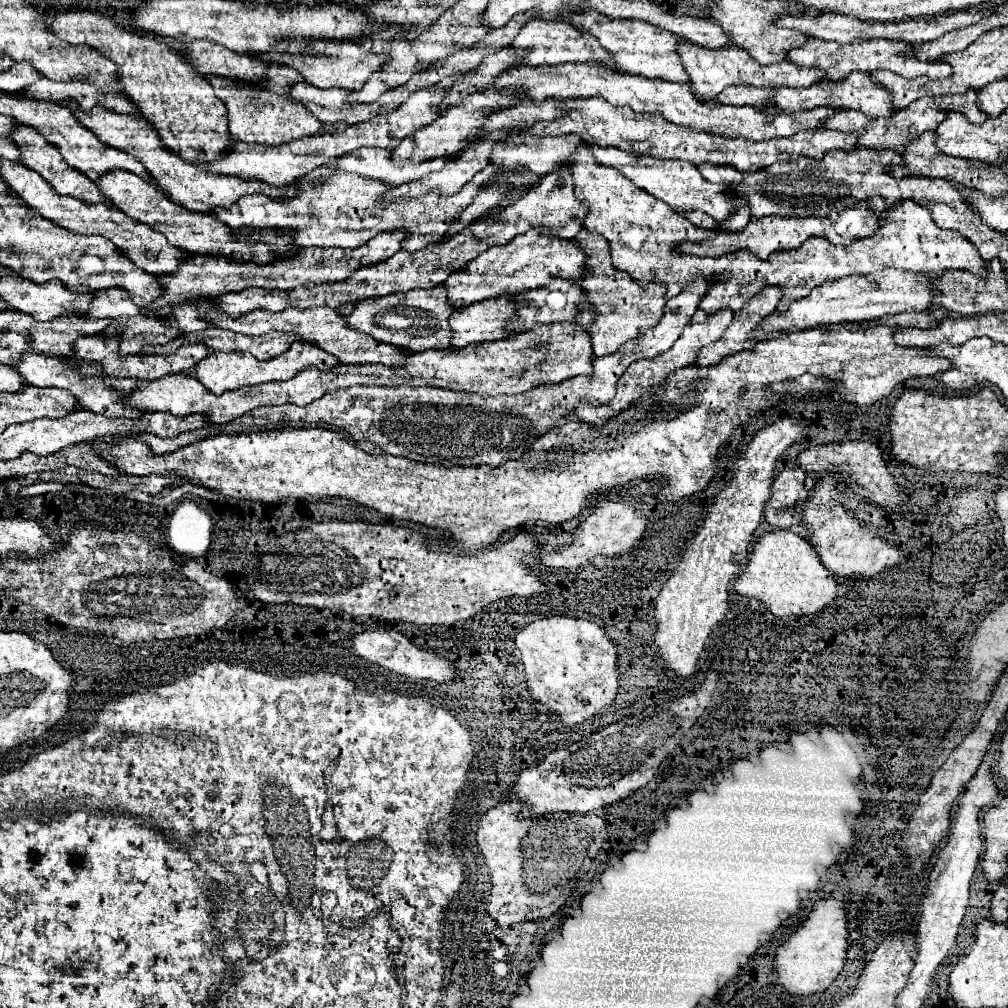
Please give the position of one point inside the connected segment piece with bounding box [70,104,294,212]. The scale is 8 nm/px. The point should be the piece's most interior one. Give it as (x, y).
(189, 186)

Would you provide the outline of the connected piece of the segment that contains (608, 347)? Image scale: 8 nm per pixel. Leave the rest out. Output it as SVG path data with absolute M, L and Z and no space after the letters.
M582 228L576 240L588 254L588 270L592 270L588 278L580 280L580 286L584 286L590 302L596 306L596 312L598 312L598 318L592 324L592 330L588 330L592 338L594 356L608 356L608 354L614 354L624 342L636 340L642 332L648 332L652 326L656 326L656 322L660 322L664 314L664 304L666 304L666 298L664 298L666 286L656 282L642 286L634 278L630 278L628 272L618 270L610 262L608 242L598 234L592 234Z

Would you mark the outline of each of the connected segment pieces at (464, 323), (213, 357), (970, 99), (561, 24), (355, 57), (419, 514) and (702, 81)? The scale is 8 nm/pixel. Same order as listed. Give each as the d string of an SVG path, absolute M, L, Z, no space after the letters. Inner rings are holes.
M504 294L474 302L468 308L452 314L450 328L454 330L454 338L450 348L508 338L504 334L504 318L508 318L508 310L512 310L512 306L508 306L508 294Z
M296 344L290 346L290 350L286 350L284 354L270 358L270 360L256 360L252 358L252 354L208 354L200 364L194 366L192 374L198 382L202 382L212 394L222 394L226 390L238 390L242 386L254 386L254 384L262 384L262 382L272 382L272 380L290 380L294 378L300 370L304 368L318 368L318 370L330 370L332 366L340 364L336 356L330 356L328 352L320 350L318 346L312 344Z
M970 90L964 96L954 96L954 100L948 108L962 112L970 122L984 122L986 120L986 114L982 110L978 110L978 106L976 106L976 92L974 90Z
M534 18L526 22L510 48L514 48L518 54L524 54L516 62L516 66L554 66L554 64L566 64L566 62L606 62L608 60L608 54L604 54L596 38L576 32L564 20L540 22L538 18Z
M364 38L358 43L318 41L313 50L316 54L288 54L286 50L270 50L264 54L258 54L266 62L284 62L288 66L294 66L302 72L304 80L308 84L318 88L346 88L346 90L360 90L368 77L378 71L384 64L386 57L371 53L373 44L370 38Z
M836 324L836 326L820 326L820 328L794 330L794 332L788 332L788 334L780 336L780 338L764 340L764 342L756 344L752 350L742 350L742 352L738 352L738 354L732 354L732 356L728 356L728 358L722 358L722 360L720 360L718 364L714 364L714 366L706 366L706 368L702 368L702 366L686 366L686 368L676 370L674 374L670 374L670 376L666 378L664 386L652 386L652 390L650 390L646 396L642 396L640 400L636 400L632 406L628 406L628 408L626 408L626 410L622 410L620 414L612 416L612 418L610 418L608 422L604 422L600 428L598 428L598 426L594 426L594 424L582 422L582 420L566 422L566 424L562 424L562 426L554 426L554 428L550 428L544 436L536 438L536 442L534 442L534 444L524 452L524 456L522 456L520 460L506 460L504 464L500 464L500 466L496 466L496 468L492 468L492 466L470 466L470 468L466 468L466 466L452 466L452 468L444 468L444 466L436 466L436 464L422 464L422 462L414 462L414 460L408 460L408 458L398 458L398 456L386 454L382 448L374 448L374 452L364 452L364 450L360 450L358 446L354 446L354 442L350 442L348 438L344 438L344 436L340 436L338 432L328 430L328 428L272 430L272 432L260 432L260 434L232 434L232 436L228 436L228 434L218 434L218 436L212 436L212 438L206 438L206 440L200 440L200 442L188 444L188 446L184 446L184 448L180 448L180 450L170 452L170 454L162 454L162 456L152 454L152 452L148 450L148 446L146 446L144 442L140 442L140 440L130 440L130 438L126 440L126 438L124 438L124 440L120 440L116 446L108 446L108 440L104 440L104 438L94 440L94 442L96 442L98 452L100 452L108 462L112 462L120 472L124 472L124 474L148 476L148 474L168 474L168 472L176 472L176 474L178 474L178 476L182 476L182 478L192 478L192 480L194 480L196 484L200 484L200 486L212 488L212 490L220 492L220 494L224 494L224 496L232 496L232 498L238 498L238 500L282 500L282 498L288 498L288 496L292 496L292 498L302 498L302 496L340 496L340 498L350 498L350 500L356 500L356 502L358 502L358 504L362 504L362 506L376 508L380 514L396 516L396 518L408 518L408 520L414 520L414 522L418 522L418 524L426 524L426 526L438 528L438 530L442 530L442 532L450 534L450 536L454 538L454 542L456 542L456 544L458 544L458 538L476 538L476 548L480 548L480 546L488 546L488 544L492 544L500 532L504 532L504 530L508 530L508 528L524 526L524 524L528 524L528 522L544 520L544 522L552 522L552 524L562 524L562 522L566 522L566 520L570 520L570 518L578 516L584 508L588 508L592 500L602 498L604 494L614 492L614 490L620 490L620 488L624 488L624 486L628 486L628 484L638 484L638 482L642 482L642 480L664 478L664 490L660 490L660 492L658 492L658 498L660 498L660 500L670 500L670 502L672 502L672 500L680 500L680 498L684 498L684 496L690 496L690 494L694 494L694 492L704 490L704 488L710 484L710 480L716 476L716 464L714 464L714 460L716 460L718 448L720 448L720 444L722 444L722 442L726 442L726 440L728 440L728 436L732 434L732 430L734 430L736 426L740 426L740 424L746 424L752 416L762 414L762 412L766 412L768 408L778 406L780 398L778 398L778 396L774 396L774 394L772 394L772 390L770 390L770 384L774 384L774 382L784 382L784 380L788 380L788 378L798 378L798 376L802 376L802 374L806 374L806 372L808 372L808 374L812 374L812 376L818 376L818 378L822 376L822 378L830 378L830 380L842 380L842 388L840 388L840 392L838 392L840 400L842 400L842 402L852 402L852 404L858 404L858 406L868 406L868 404L874 404L876 400L886 398L886 396L888 396L888 394L890 394L898 384L902 384L904 380L914 378L914 376L936 376L936 374L940 374L940 370L948 370L948 360L946 360L946 358L936 358L936 356L920 354L920 350L910 348L910 346L898 346L898 344L894 342L894 328L888 328L888 326L876 326L876 328L872 328L872 330L862 330L862 328L854 328L852 324ZM742 388L746 390L744 402L740 402L740 390L742 390Z
M686 40L678 42L678 56L684 64L686 74L690 76L692 92L698 100L710 102L714 100L724 88L730 86L758 86L758 88L776 88L776 86L788 86L788 88L806 88L818 80L824 80L824 74L816 74L816 70L798 70L790 62L778 62L762 66L758 64L746 50L738 46L724 46L724 48L706 48L700 44L692 44Z

